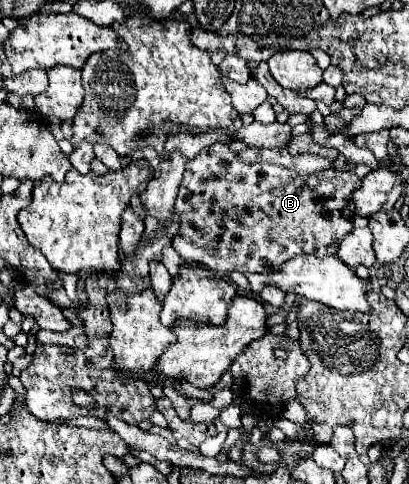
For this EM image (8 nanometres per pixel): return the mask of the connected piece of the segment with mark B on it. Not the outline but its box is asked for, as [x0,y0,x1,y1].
[173,144,361,276]

